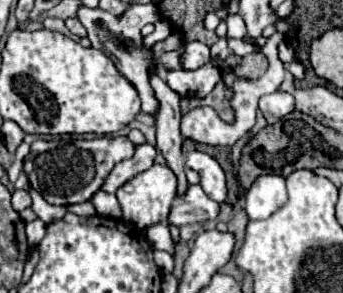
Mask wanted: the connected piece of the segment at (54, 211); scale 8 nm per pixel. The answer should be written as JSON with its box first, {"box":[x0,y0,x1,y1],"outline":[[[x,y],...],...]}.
{"box":[31,191,67,223],"outline":[[[31,191],[31,195],[33,195],[33,199],[35,199],[35,203],[33,203],[33,211],[37,213],[37,217],[39,217],[41,221],[45,221],[45,223],[53,223],[53,221],[61,219],[61,217],[67,213],[65,207],[53,207],[53,205],[49,205],[49,203],[47,203],[41,195],[37,195],[35,191]]]}

